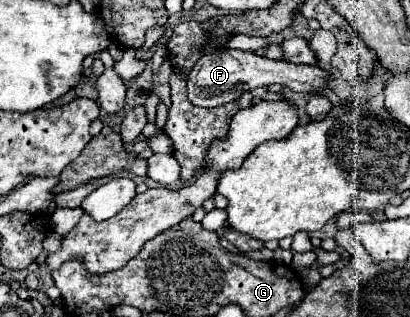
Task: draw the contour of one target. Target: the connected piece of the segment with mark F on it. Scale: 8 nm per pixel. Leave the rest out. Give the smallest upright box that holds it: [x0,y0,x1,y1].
[187,50,327,108]

